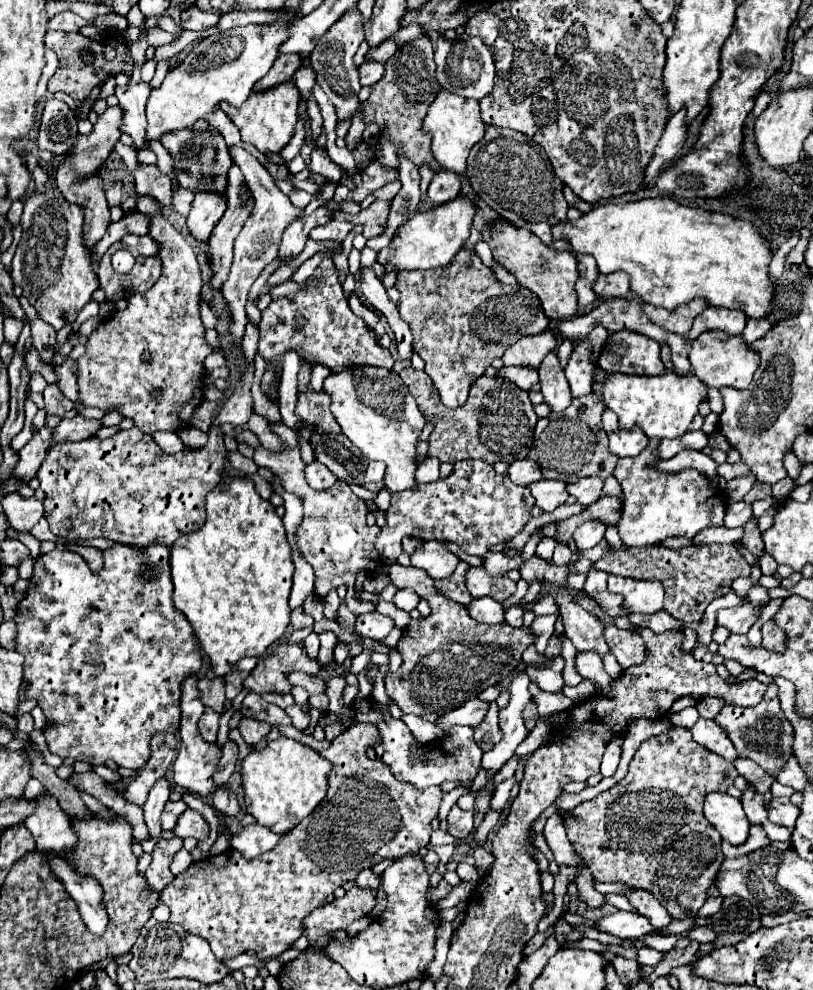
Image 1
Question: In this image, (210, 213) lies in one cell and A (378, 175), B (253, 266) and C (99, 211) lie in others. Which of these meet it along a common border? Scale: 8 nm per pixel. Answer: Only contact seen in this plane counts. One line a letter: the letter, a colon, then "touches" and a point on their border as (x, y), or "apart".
A: apart
B: apart
C: apart

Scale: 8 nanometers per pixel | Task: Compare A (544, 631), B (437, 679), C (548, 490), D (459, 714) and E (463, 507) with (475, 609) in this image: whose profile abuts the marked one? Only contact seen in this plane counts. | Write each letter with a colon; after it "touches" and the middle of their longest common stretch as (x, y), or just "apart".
A: apart
B: touches (479, 621)
C: apart
D: apart
E: apart

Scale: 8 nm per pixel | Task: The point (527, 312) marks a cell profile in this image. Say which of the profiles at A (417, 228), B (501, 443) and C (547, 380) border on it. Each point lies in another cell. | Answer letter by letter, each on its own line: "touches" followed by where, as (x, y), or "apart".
A: touches (432, 268)
B: touches (439, 395)
C: apart

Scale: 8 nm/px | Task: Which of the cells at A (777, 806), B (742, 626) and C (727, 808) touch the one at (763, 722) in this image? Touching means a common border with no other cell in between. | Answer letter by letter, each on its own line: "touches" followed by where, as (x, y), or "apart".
A: apart
B: apart
C: apart

